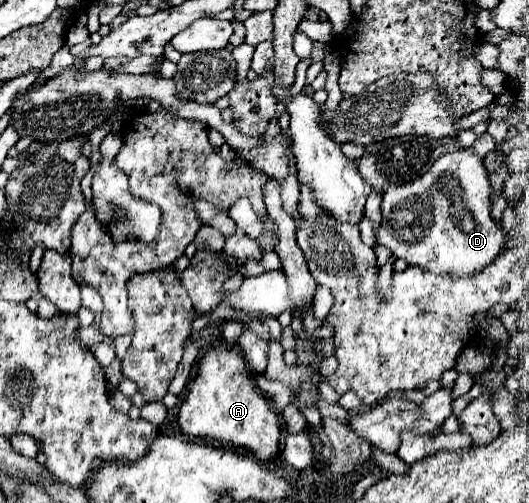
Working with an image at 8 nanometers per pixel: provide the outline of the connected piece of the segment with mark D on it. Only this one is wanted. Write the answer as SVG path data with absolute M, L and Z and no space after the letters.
M458 149L438 157L428 173L422 177L402 183L398 187L388 187L382 195L382 221L376 231L376 245L390 249L394 257L406 259L410 265L426 267L434 273L454 273L454 275L472 275L484 269L494 257L500 255L506 243L506 231L496 225L490 217L490 187L488 173L482 165L482 159L474 149Z

